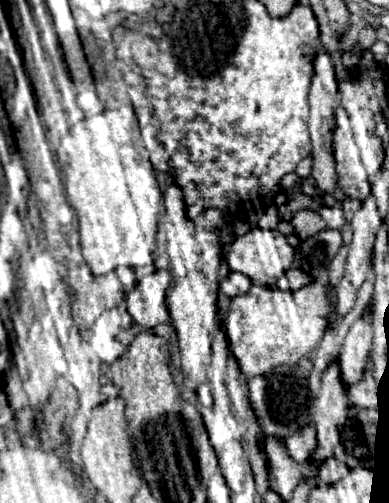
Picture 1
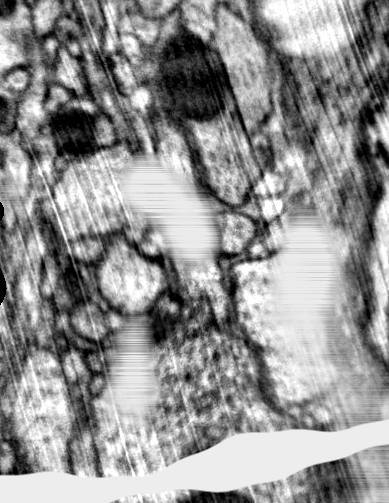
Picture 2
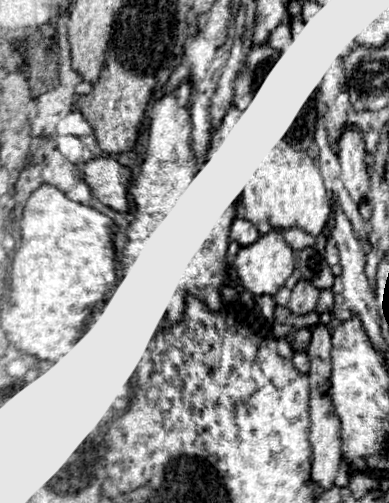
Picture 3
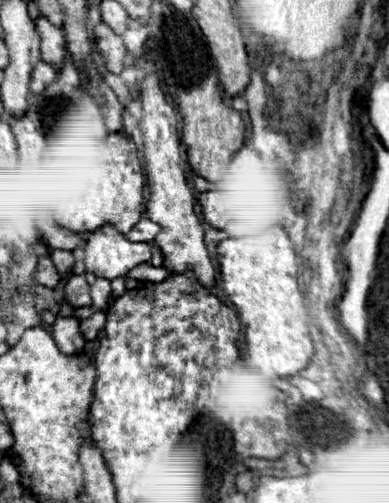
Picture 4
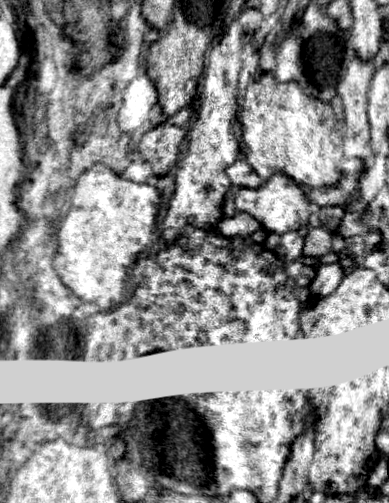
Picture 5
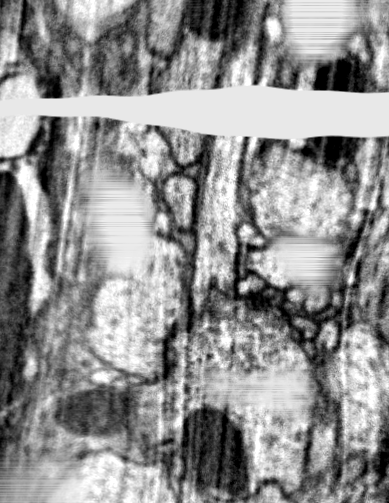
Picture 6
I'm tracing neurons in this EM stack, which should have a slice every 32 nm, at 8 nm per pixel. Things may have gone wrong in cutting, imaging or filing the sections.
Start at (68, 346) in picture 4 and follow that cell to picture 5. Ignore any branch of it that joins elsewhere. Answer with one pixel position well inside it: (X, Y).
(323, 285)

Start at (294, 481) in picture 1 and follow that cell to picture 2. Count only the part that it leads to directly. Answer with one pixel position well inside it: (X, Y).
(69, 74)

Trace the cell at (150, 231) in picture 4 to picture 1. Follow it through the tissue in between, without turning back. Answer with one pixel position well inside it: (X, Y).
(233, 283)

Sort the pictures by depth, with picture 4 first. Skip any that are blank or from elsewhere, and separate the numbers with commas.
4, 5, 6, 2, 3, 1

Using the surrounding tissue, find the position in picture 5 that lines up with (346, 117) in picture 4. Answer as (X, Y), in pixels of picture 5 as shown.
(40, 57)

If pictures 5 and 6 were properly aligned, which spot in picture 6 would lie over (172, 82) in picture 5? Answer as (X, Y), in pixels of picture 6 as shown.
(182, 138)

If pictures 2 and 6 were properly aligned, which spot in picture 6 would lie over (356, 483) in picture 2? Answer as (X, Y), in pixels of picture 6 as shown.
(71, 413)

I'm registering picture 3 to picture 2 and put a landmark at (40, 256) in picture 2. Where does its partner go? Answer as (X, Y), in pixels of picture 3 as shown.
(339, 241)

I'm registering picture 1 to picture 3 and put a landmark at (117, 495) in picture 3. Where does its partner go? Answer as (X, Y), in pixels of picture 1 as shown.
(127, 27)

